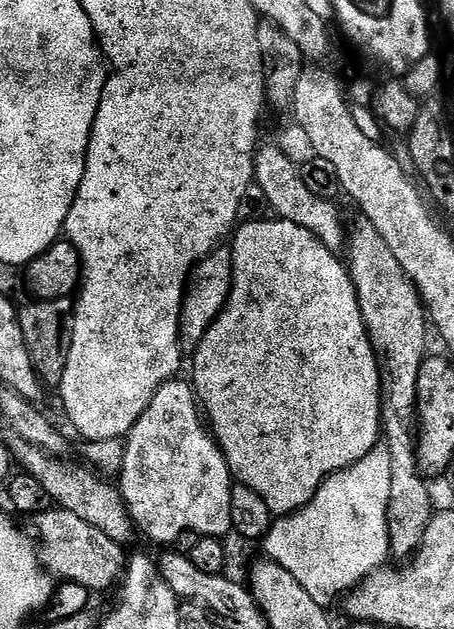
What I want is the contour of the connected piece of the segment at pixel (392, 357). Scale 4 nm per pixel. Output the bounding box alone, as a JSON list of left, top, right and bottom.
[347,217,435,561]

